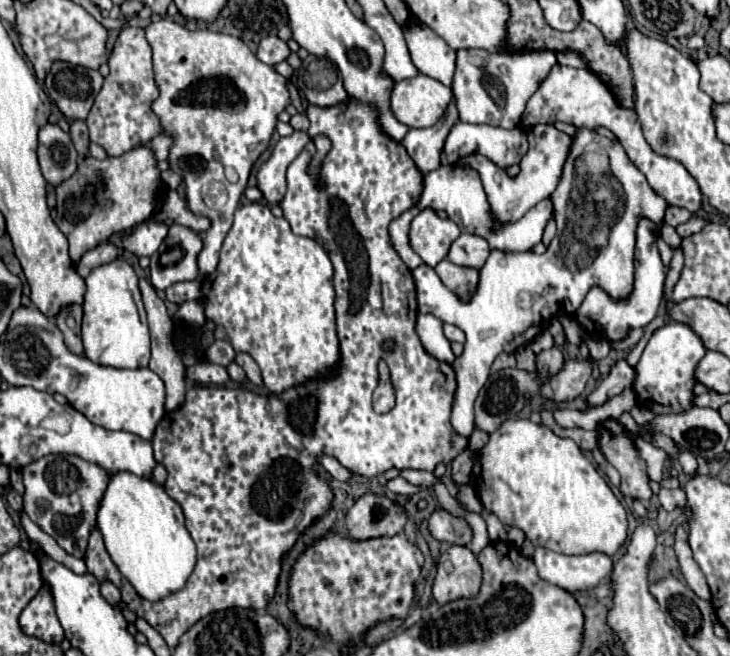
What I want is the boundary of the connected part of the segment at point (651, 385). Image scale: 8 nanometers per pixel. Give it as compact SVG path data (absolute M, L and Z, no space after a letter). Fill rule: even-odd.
M670 321L656 329L636 365L636 383L634 391L638 395L638 405L660 413L680 413L682 409L692 407L692 387L694 387L694 369L698 361L706 355L702 339L686 323Z

